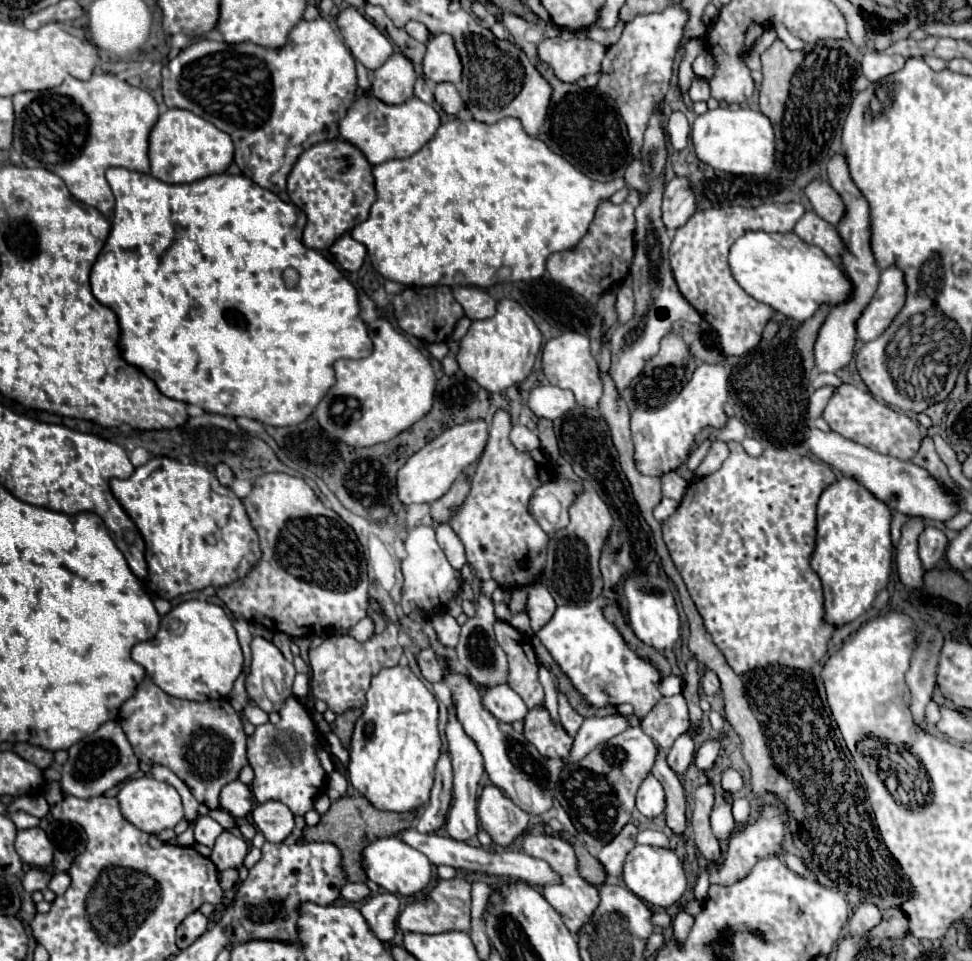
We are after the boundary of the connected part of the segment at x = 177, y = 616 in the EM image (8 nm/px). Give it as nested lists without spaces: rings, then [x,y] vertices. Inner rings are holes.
[[[186,600],[162,618],[162,628],[152,640],[138,642],[132,648],[132,658],[146,670],[146,676],[174,698],[204,702],[228,696],[242,672],[244,658],[226,612],[210,602]]]

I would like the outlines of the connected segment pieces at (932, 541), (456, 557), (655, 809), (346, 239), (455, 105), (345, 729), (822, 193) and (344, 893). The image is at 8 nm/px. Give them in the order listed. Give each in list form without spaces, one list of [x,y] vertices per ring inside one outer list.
[[[926,526],[926,530],[918,538],[918,554],[924,570],[938,566],[938,562],[946,552],[946,546],[948,546],[946,534],[936,526]]]
[[[448,522],[446,524],[436,524],[434,530],[436,530],[436,540],[438,540],[440,548],[444,550],[448,562],[452,564],[452,568],[460,570],[466,564],[466,556],[464,556],[464,546],[458,540],[456,532],[450,528]]]
[[[650,774],[646,780],[640,784],[638,794],[636,794],[636,808],[644,816],[660,816],[666,808],[664,804],[664,790],[662,784]]]
[[[348,232],[340,236],[332,246],[330,246],[332,258],[346,270],[346,272],[358,272],[360,266],[364,264],[366,258],[366,246],[356,242]]]
[[[448,82],[436,84],[434,86],[434,96],[436,96],[436,102],[440,104],[440,108],[450,116],[456,116],[464,106],[464,102],[462,102],[458,90],[454,88],[454,84],[448,84]]]
[[[360,708],[348,710],[348,712],[340,714],[340,716],[336,716],[336,720],[334,720],[334,724],[332,724],[332,730],[334,730],[334,734],[340,738],[340,742],[342,742],[342,746],[344,746],[344,748],[348,748],[348,746],[350,746],[352,728],[354,728],[354,722],[356,722],[356,718],[358,718],[360,714],[362,714],[362,710],[360,710]]]
[[[812,180],[806,188],[804,194],[808,196],[814,212],[824,218],[830,224],[838,224],[842,214],[844,214],[844,204],[836,190],[826,182],[826,180]]]
[[[344,884],[342,890],[340,890],[340,896],[348,902],[362,902],[366,896],[370,894],[368,886],[366,884]]]

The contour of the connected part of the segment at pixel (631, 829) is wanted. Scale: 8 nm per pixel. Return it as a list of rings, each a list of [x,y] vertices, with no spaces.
[[[628,822],[622,828],[622,832],[618,832],[618,836],[600,850],[598,860],[604,864],[608,874],[612,874],[612,876],[622,874],[622,862],[624,862],[626,854],[630,852],[630,848],[636,844],[636,840],[634,840],[636,832],[638,832],[638,828],[632,822]]]

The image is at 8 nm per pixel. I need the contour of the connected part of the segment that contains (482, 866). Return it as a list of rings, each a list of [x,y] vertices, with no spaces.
[[[406,828],[400,832],[398,836],[402,842],[410,844],[412,848],[420,850],[432,864],[440,866],[452,866],[456,870],[470,870],[470,872],[482,872],[482,874],[490,874],[490,876],[506,876],[506,878],[514,878],[514,880],[524,880],[532,886],[544,886],[544,884],[552,884],[558,882],[556,872],[544,862],[544,860],[536,860],[530,858],[522,852],[514,852],[514,850],[484,850],[482,846],[470,846],[466,842],[458,842],[452,840],[448,836],[440,836],[440,834],[420,834],[414,828]]]

